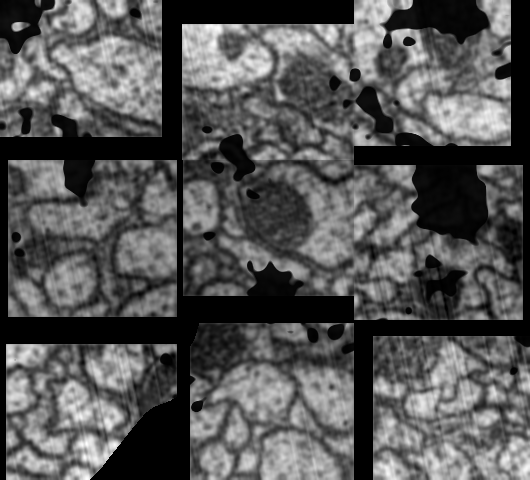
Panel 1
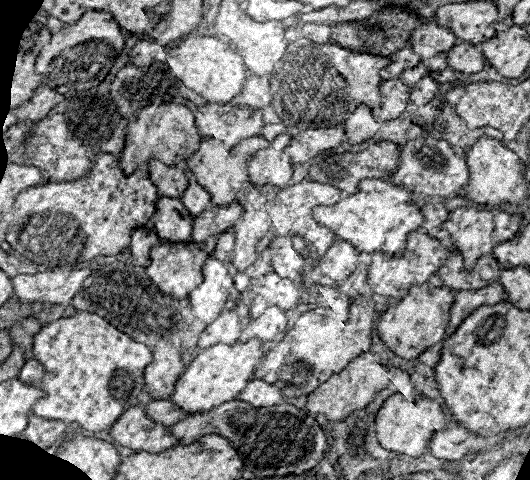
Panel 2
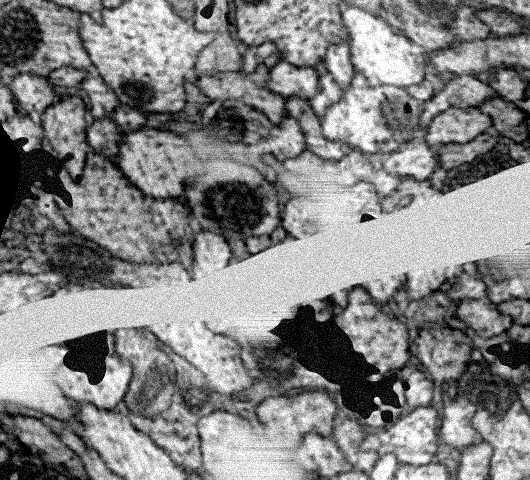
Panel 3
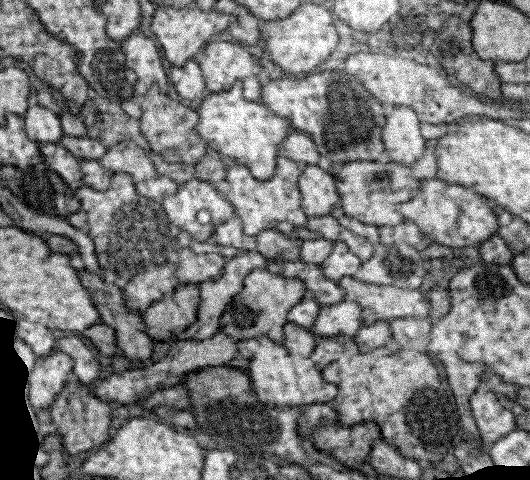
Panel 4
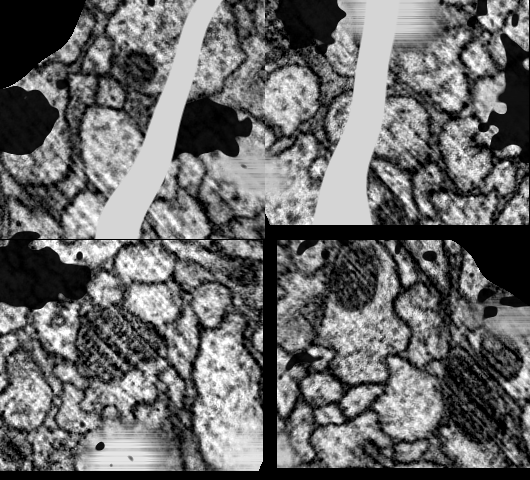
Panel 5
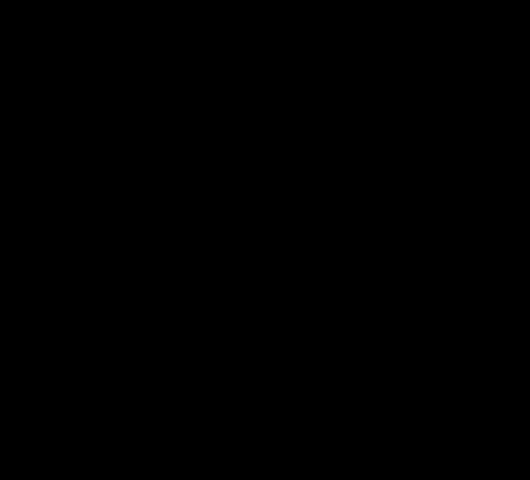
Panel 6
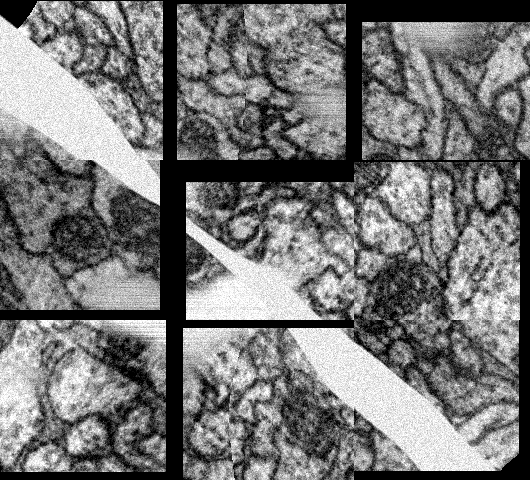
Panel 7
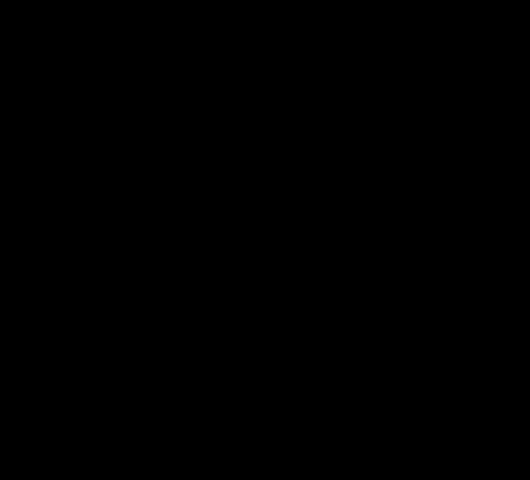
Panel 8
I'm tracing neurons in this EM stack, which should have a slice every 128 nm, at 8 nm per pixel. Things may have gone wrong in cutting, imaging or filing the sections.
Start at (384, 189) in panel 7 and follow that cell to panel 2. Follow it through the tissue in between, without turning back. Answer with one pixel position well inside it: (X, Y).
(207, 65)

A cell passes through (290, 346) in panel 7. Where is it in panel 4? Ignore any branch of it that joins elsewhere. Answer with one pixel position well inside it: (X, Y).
(127, 156)

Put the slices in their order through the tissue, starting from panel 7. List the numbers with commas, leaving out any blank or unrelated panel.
7, 3, 4, 5, 2, 1

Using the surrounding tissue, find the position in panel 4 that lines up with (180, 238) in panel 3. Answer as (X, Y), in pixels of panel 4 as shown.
(427, 143)

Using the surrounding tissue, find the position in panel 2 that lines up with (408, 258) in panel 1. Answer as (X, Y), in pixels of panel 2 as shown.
(274, 276)

